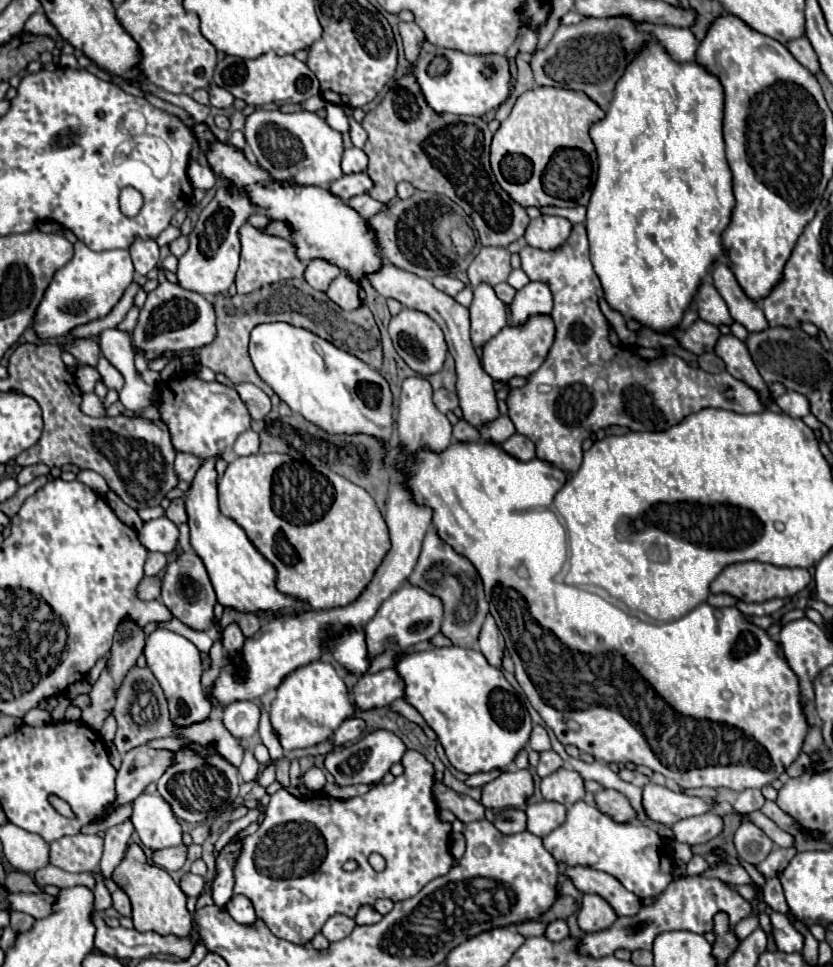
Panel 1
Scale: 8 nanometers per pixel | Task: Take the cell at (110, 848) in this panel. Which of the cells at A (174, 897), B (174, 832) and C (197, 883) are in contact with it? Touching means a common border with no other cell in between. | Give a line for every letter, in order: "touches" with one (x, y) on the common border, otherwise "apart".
A: touches (119, 862)
B: touches (132, 824)
C: apart

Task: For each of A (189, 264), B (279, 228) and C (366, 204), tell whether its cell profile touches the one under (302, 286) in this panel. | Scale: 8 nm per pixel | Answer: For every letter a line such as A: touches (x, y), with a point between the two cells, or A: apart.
A: touches (218, 294)
B: apart
C: apart

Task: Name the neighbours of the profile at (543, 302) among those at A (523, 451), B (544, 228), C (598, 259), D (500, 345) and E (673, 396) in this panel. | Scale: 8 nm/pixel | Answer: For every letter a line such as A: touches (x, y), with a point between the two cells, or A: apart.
A: apart
B: apart
C: apart
D: touches (527, 319)
E: touches (549, 289)

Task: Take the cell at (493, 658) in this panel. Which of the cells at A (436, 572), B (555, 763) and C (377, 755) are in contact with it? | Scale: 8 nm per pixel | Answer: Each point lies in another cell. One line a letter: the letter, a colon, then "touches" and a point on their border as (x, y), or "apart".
A: touches (480, 630)
B: apart
C: apart

